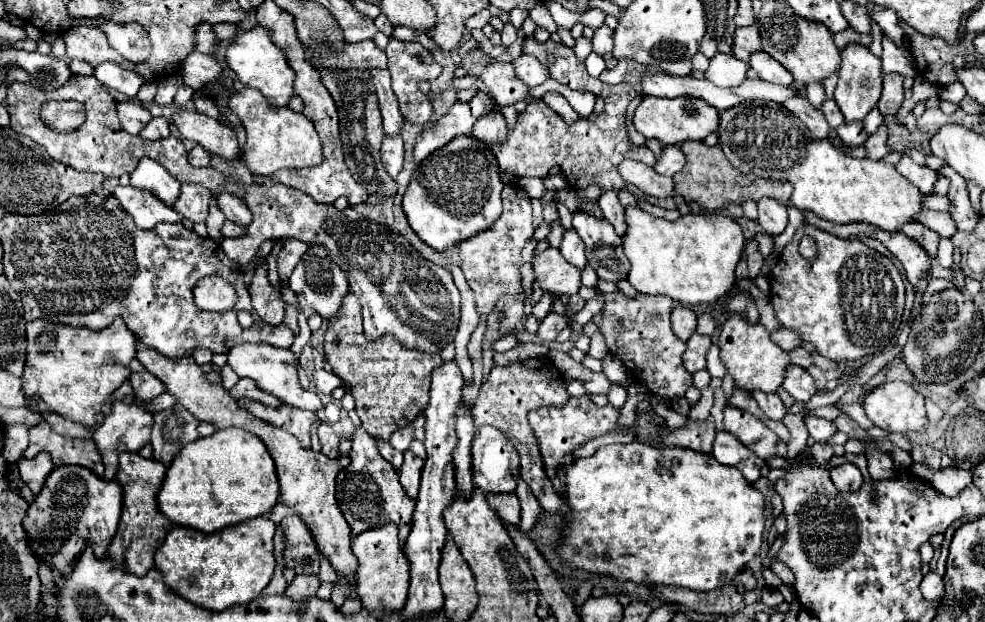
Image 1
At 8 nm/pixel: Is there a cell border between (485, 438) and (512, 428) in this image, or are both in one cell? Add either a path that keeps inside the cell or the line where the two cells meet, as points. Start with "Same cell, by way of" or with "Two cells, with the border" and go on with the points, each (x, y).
Two cells, with the border (476, 429), (479, 429), (484, 425), (491, 425), (492, 427), (498, 428), (509, 440), (511, 440), (512, 447), (515, 448), (520, 458), (519, 477)

